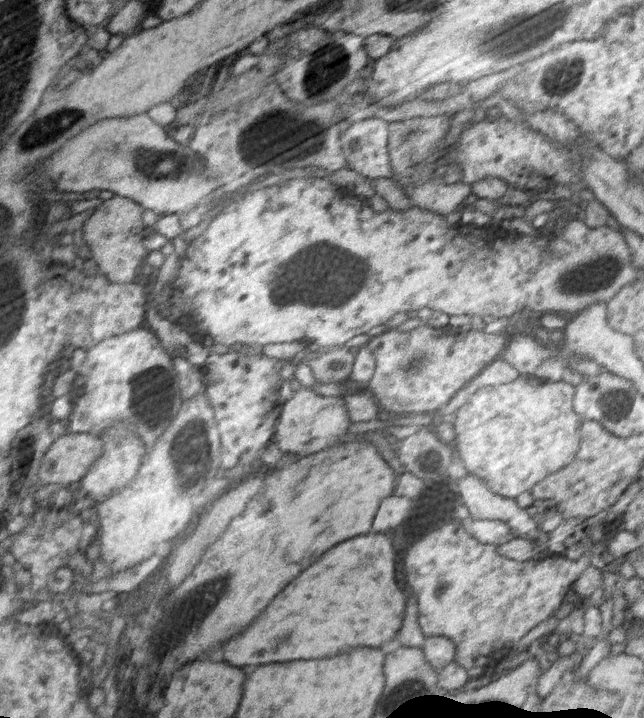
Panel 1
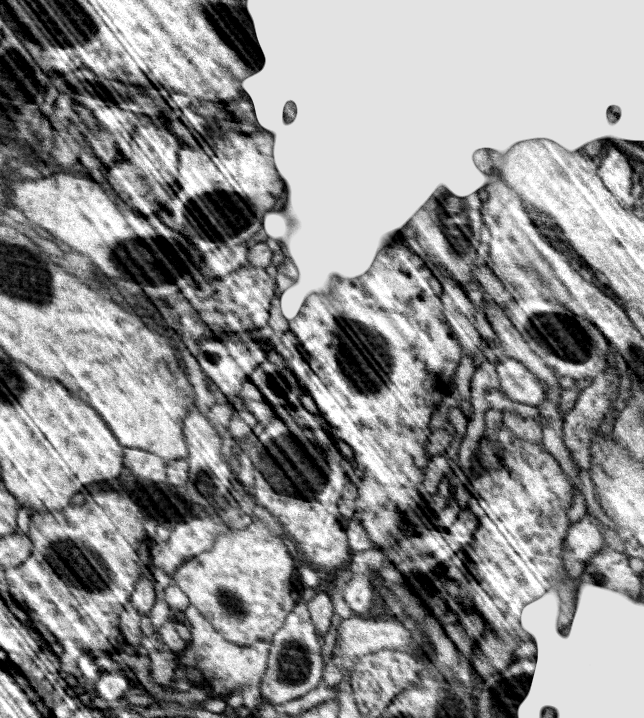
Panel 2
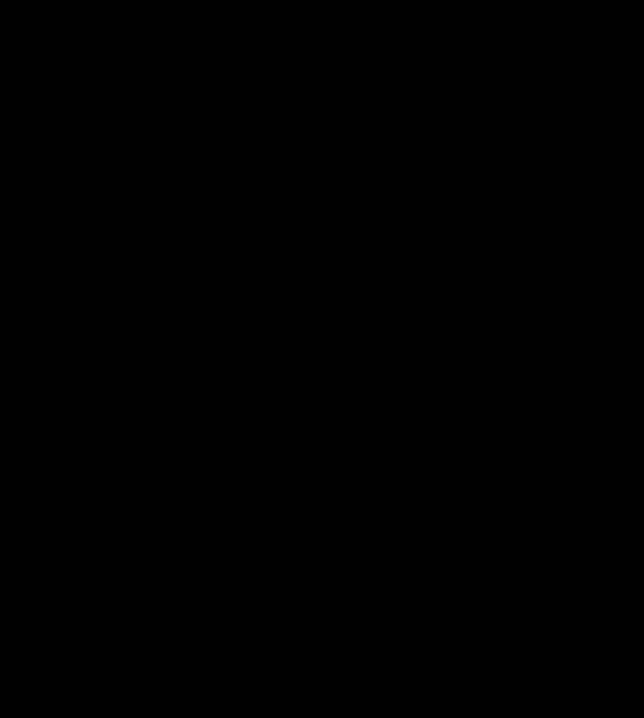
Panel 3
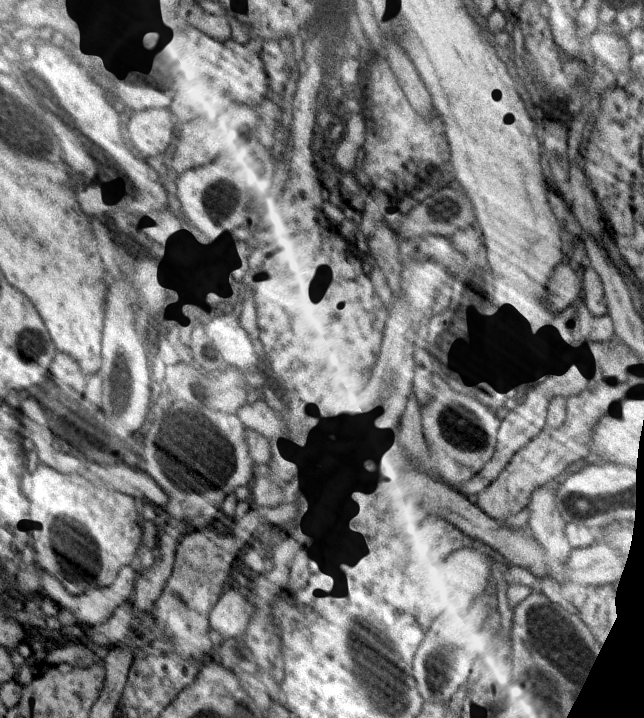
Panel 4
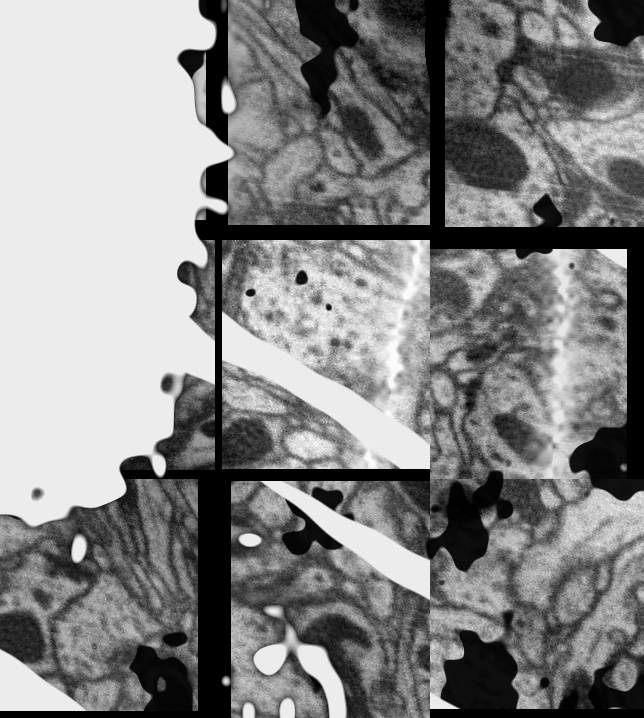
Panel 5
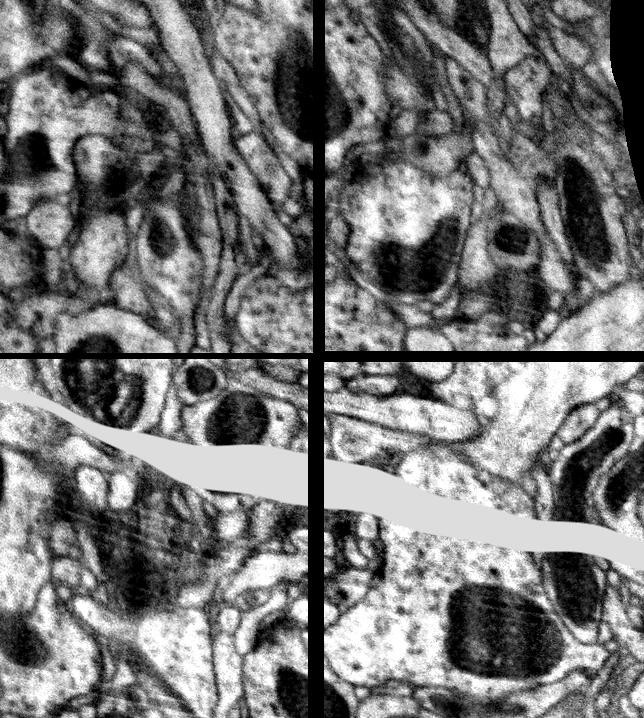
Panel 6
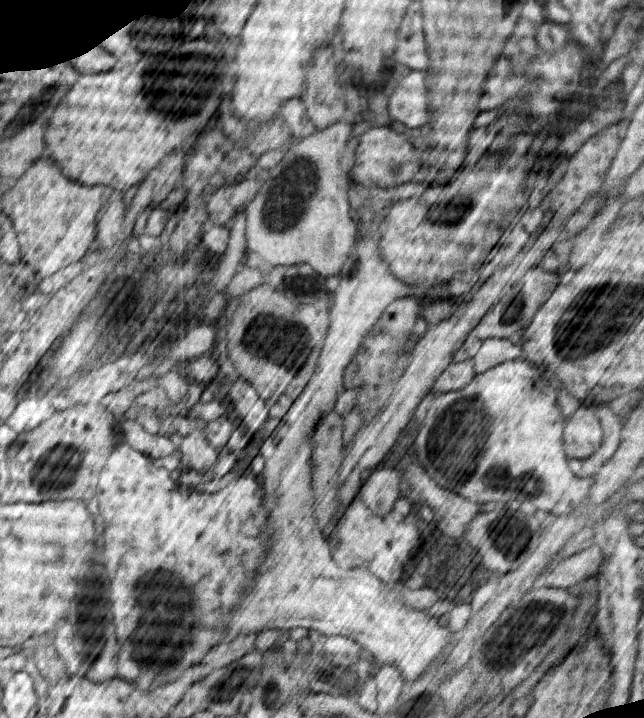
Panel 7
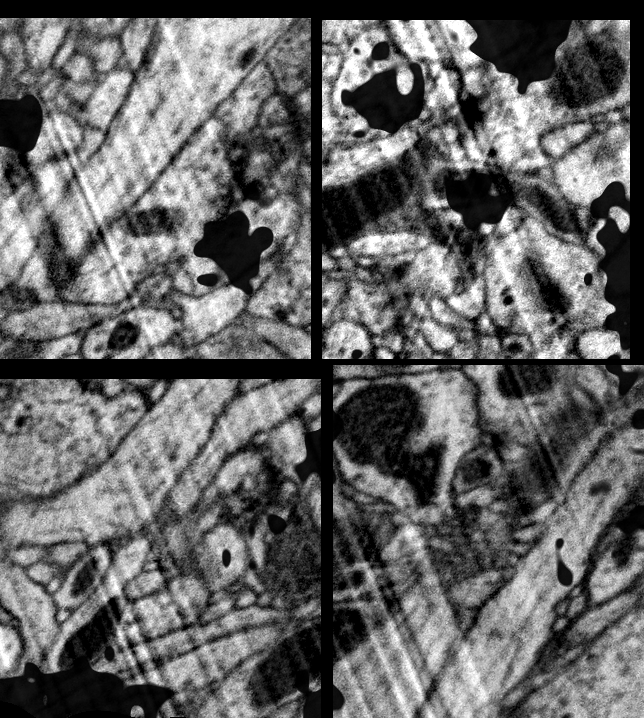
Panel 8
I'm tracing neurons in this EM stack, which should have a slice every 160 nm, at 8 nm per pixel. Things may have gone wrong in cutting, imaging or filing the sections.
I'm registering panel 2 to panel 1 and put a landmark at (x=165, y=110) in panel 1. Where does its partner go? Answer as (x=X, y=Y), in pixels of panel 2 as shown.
(x=509, y=183)

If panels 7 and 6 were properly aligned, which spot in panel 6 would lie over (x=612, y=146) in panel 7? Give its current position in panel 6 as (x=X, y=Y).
(x=134, y=43)

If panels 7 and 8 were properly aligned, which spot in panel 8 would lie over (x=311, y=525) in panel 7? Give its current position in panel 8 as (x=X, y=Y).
(x=186, y=459)

